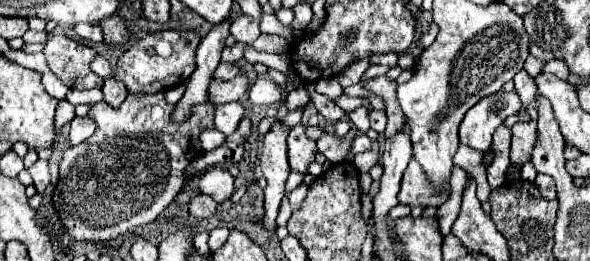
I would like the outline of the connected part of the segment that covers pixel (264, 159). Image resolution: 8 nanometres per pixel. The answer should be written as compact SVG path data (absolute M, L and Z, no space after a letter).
M274 125L264 137L264 147L260 155L262 173L268 181L268 185L264 187L264 219L262 219L266 231L276 231L278 207L286 193L284 185L290 173L286 155L286 137L288 129L282 125Z

